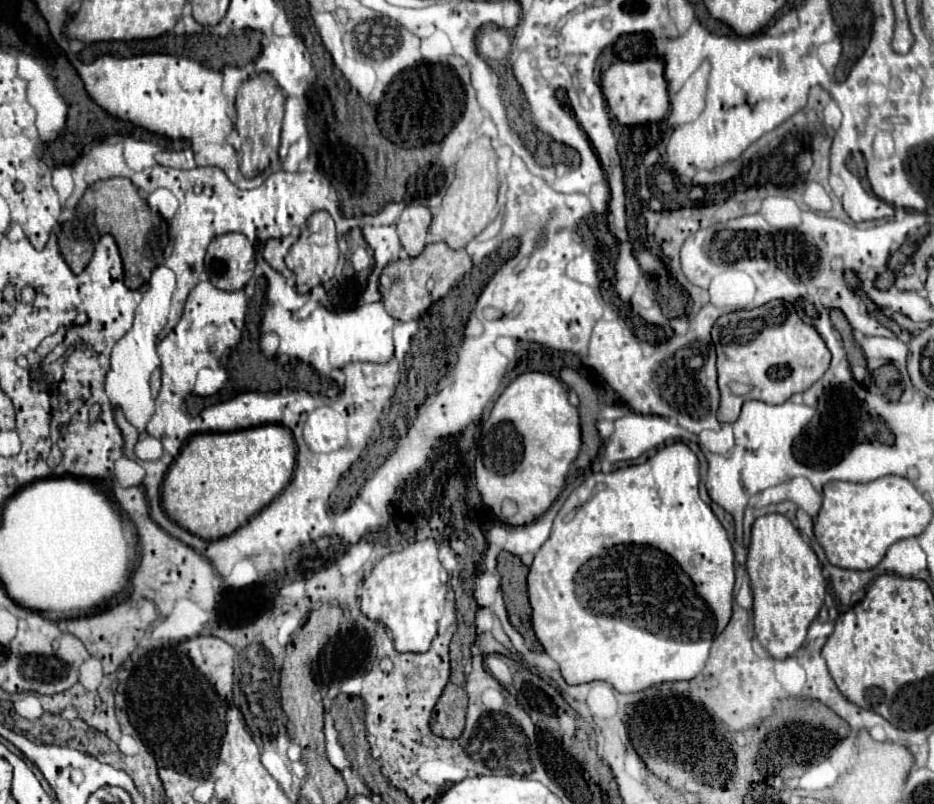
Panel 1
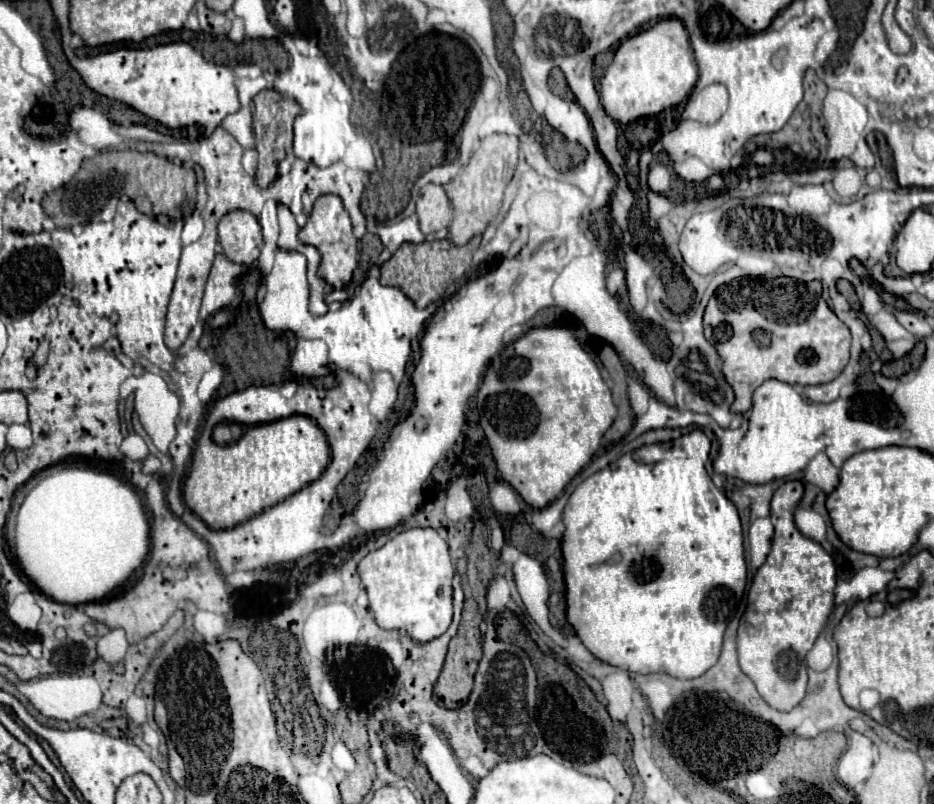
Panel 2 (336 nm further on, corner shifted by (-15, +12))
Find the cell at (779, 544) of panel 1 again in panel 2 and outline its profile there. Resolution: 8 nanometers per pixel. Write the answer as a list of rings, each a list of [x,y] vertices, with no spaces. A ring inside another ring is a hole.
[[[786,482],[772,498],[772,550],[754,576],[748,606],[738,628],[740,670],[776,710],[792,710],[802,702],[808,682],[804,658],[834,608],[836,565],[818,542],[802,536],[794,526],[794,510],[802,498],[802,490],[802,482]]]

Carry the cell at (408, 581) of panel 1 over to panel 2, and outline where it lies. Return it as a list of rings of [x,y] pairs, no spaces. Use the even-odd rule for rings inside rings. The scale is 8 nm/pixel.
[[[412,528],[412,530],[406,530],[406,532],[400,532],[398,536],[394,536],[392,540],[388,540],[382,548],[378,550],[372,550],[366,554],[366,558],[358,564],[358,574],[362,578],[362,584],[368,592],[368,598],[370,598],[370,610],[374,612],[374,618],[376,618],[376,624],[380,628],[386,628],[386,630],[404,630],[408,632],[410,638],[414,638],[416,642],[430,642],[438,636],[442,636],[450,622],[452,622],[452,578],[454,578],[454,566],[452,566],[452,558],[450,558],[450,552],[448,552],[448,544],[446,540],[434,530],[434,528]]]

